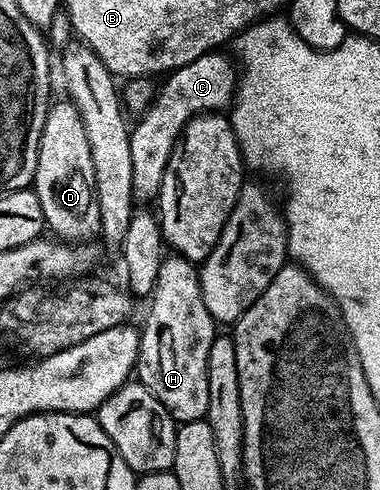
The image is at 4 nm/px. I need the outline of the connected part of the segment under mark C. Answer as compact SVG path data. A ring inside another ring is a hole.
M220 50L207 52L202 58L194 58L194 62L167 73L163 77L164 85L161 88L159 85L152 97L152 105L137 119L140 120L137 124L131 125L130 159L134 169L134 201L152 202L157 199L163 172L183 128L191 119L204 113L219 113L231 105L236 94L238 68L224 54Z

